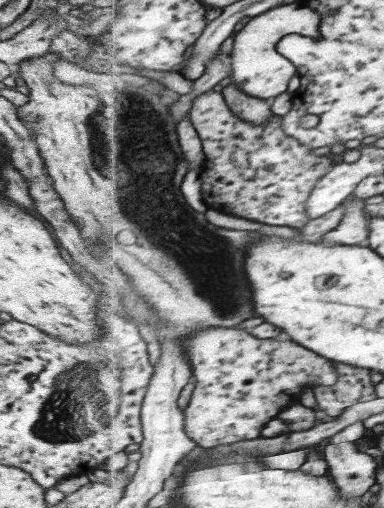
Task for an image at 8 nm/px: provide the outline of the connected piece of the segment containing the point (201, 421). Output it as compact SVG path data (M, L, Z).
M200 328L185 341L193 366L196 390L184 410L188 435L198 446L215 448L262 437L262 429L290 403L299 401L300 391L316 385L336 385L336 367L314 351L280 339L258 339L242 329Z

